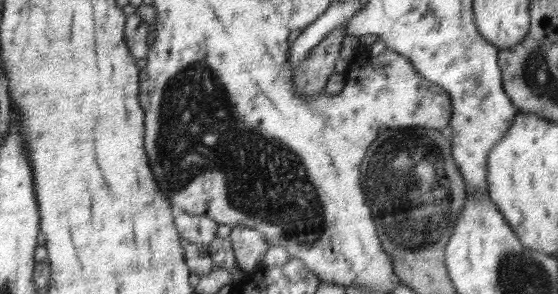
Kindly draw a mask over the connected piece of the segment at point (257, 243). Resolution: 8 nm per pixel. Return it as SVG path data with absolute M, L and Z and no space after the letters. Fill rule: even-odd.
M232 228L228 235L236 264L246 273L263 265L263 259L270 248L260 230L254 228Z

